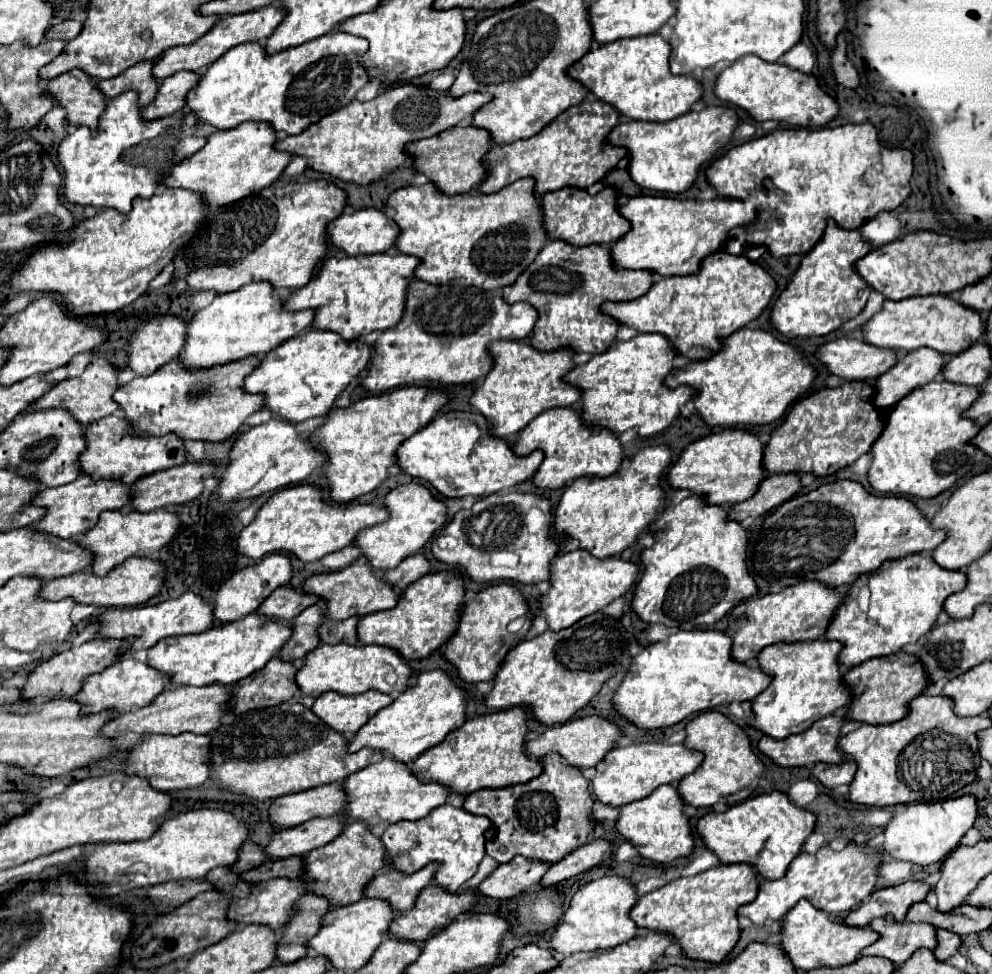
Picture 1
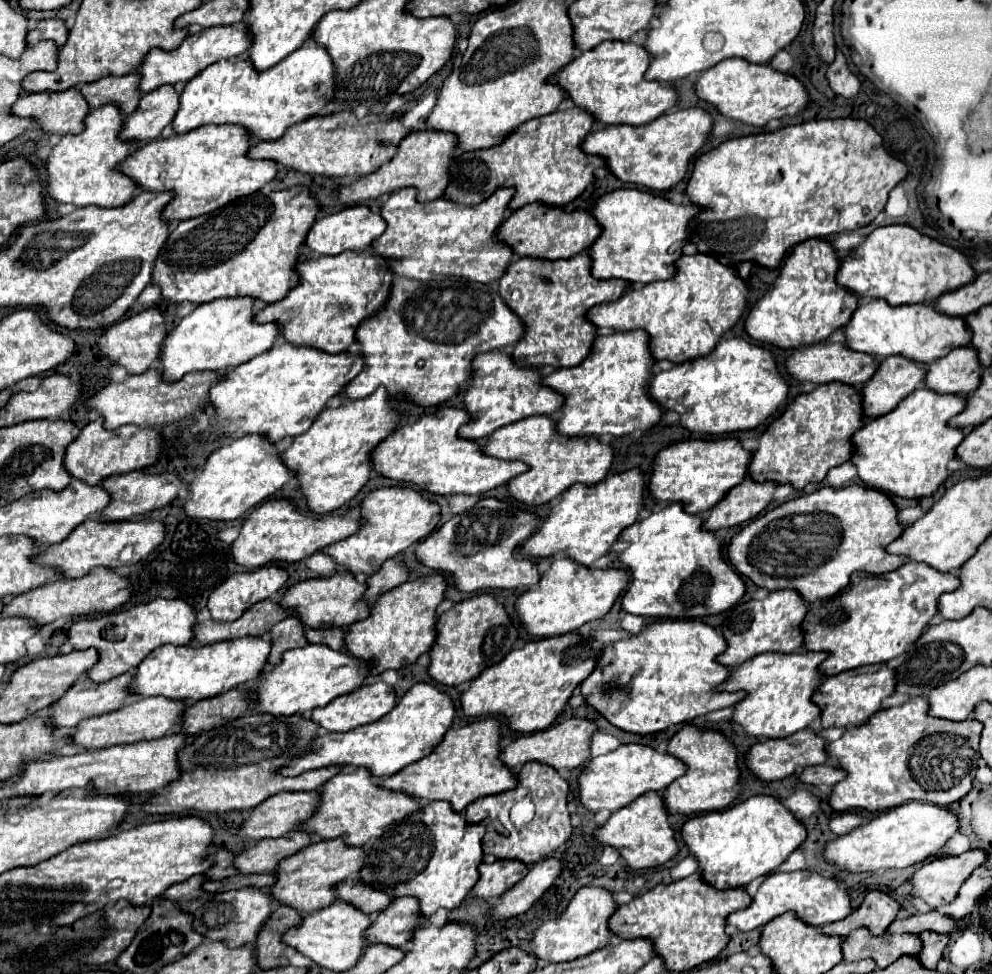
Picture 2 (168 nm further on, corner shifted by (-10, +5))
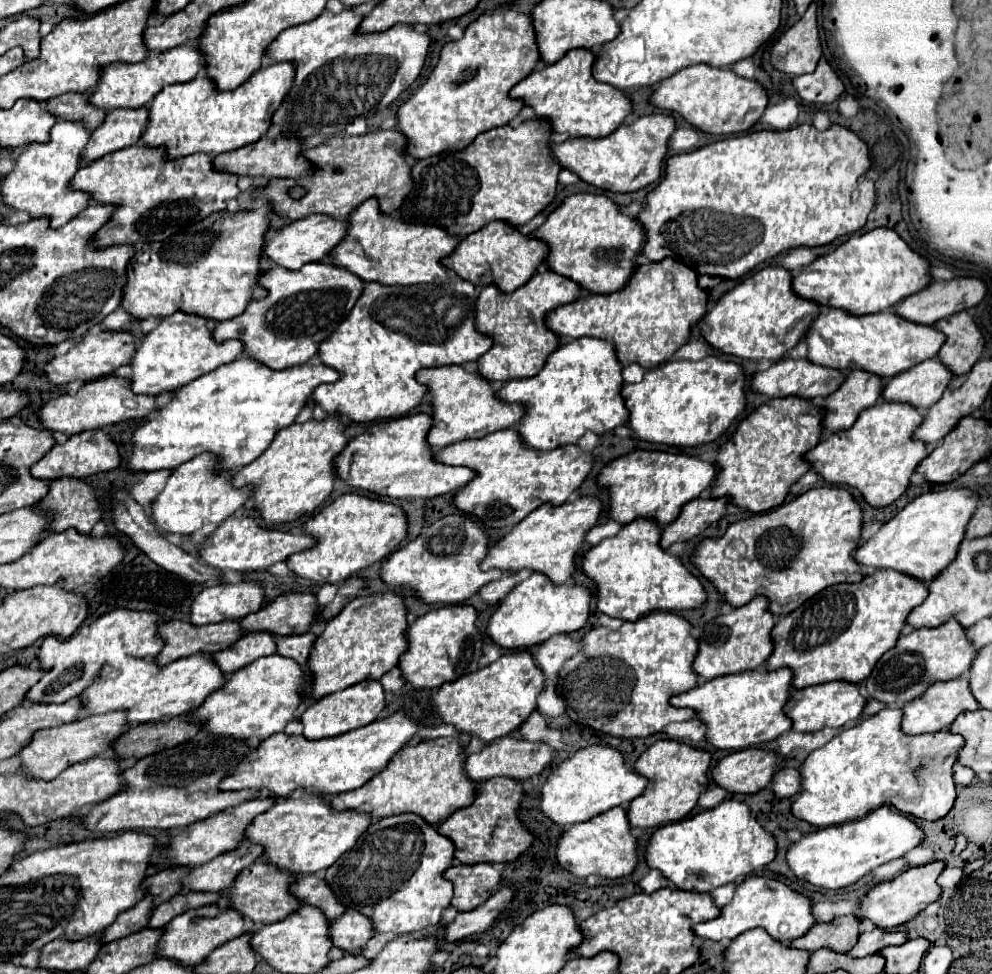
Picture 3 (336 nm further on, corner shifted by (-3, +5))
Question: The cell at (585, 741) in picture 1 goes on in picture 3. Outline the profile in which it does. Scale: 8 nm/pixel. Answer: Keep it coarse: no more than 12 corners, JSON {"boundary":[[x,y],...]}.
{"boundary":[[503,737],[465,759],[465,773],[529,779],[553,759],[545,743]]}

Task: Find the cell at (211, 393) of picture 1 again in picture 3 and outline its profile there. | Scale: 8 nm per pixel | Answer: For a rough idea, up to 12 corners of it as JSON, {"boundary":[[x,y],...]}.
{"boundary":[[101,377],[37,413],[51,433],[75,435],[153,417],[155,397],[129,379]]}

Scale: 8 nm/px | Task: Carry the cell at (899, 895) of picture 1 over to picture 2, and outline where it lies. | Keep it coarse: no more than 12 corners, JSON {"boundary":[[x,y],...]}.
{"boundary":[[874,889],[846,919],[822,927],[846,937],[858,927],[884,935],[902,905]]}

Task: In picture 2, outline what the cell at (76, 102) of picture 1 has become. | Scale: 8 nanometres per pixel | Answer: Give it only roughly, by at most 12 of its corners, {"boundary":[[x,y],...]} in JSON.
{"boundary":[[72,87],[24,93],[12,107],[48,133],[80,133],[90,105]]}

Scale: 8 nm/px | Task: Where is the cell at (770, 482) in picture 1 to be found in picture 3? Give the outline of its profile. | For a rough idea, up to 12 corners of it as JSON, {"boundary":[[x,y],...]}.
{"boundary":[[697,497],[661,529],[659,545],[689,541],[717,523],[727,499]]}

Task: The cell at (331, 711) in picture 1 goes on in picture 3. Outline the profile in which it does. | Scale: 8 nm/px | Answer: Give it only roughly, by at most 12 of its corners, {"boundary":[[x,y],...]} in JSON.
{"boundary":[[379,681],[325,695],[301,715],[307,739],[373,723],[385,707]]}

